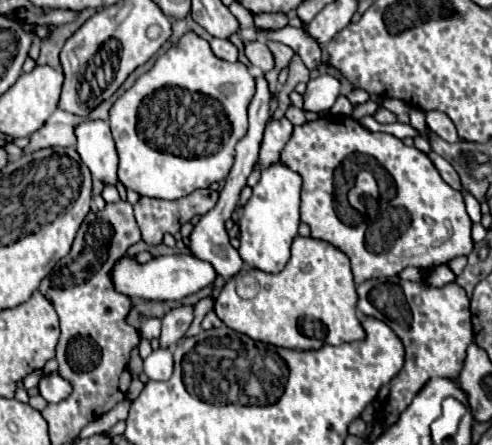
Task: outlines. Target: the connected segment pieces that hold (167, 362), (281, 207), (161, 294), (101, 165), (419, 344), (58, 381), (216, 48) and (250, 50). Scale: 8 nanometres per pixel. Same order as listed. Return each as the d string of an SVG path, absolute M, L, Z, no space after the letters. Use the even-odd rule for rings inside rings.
M157 348L145 358L145 374L149 380L169 380L173 374L173 354L169 348Z
M273 162L261 172L261 180L253 186L253 196L243 206L241 232L239 232L239 254L247 266L263 272L279 272L289 260L289 248L297 236L299 226L299 190L301 176L283 162Z
M173 254L173 256L161 256L155 260L149 260L147 264L137 264L129 256L119 260L113 268L113 282L115 288L131 298L143 298L143 300L183 300L185 296L191 296L199 292L201 288L213 284L217 278L217 272L209 262L201 262L199 258L193 258L191 254Z
M87 120L75 126L77 154L91 174L105 184L117 182L117 152L109 124L103 120Z
M399 276L371 278L357 284L357 298L357 312L375 316L389 324L405 346L405 366L391 380L391 394L383 408L385 426L391 426L429 378L457 378L465 360L465 350L473 342L469 298L465 288L457 286L457 282L435 288L421 286L421 282L403 280Z
M49 374L39 382L39 392L47 402L61 402L73 392L73 386L59 374Z
M213 38L211 40L211 50L217 58L223 58L227 62L237 62L237 56L239 56L239 50L237 46L227 40L227 38Z
M255 40L255 42L245 44L245 54L251 60L251 64L261 68L263 72L269 72L273 68L273 54L263 40Z

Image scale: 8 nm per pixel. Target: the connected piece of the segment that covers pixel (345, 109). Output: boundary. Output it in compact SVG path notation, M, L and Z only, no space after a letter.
M341 94L341 96L339 96L337 102L335 102L330 113L333 116L338 116L338 115L347 116L347 117L351 116L352 105L345 95Z

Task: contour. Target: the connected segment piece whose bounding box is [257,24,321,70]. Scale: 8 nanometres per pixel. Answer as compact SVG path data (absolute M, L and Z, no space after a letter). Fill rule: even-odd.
M287 24L283 28L275 28L275 30L257 28L257 34L265 40L277 40L277 42L291 46L295 50L295 54L301 56L301 60L305 62L305 66L309 70L313 70L321 64L321 46L305 28L295 28L295 26Z

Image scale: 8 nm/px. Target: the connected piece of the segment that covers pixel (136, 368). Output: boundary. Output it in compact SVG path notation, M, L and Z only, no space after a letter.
M138 346L133 348L131 351L128 369L132 374L132 377L139 377L139 375L143 372L143 360L140 358Z

